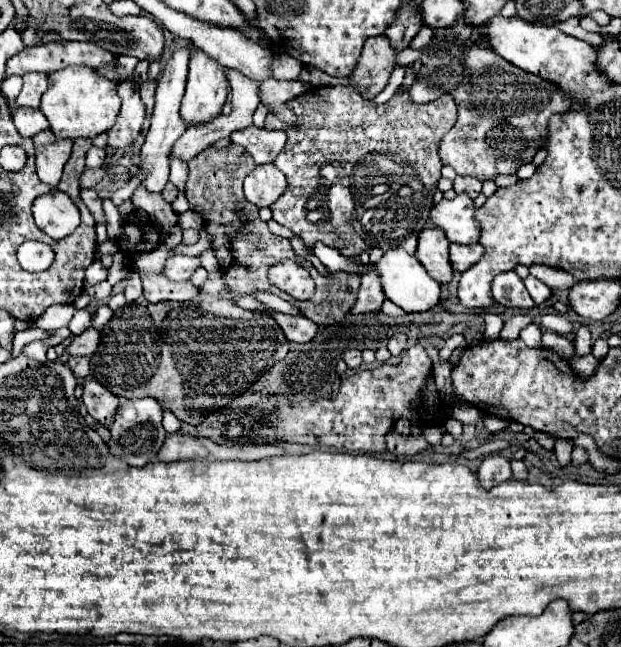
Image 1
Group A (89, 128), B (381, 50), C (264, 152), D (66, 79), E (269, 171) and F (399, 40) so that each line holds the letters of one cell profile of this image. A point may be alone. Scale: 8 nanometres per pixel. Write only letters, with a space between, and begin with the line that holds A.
A D
B
C
E
F

